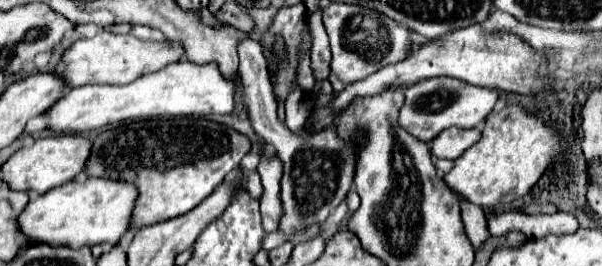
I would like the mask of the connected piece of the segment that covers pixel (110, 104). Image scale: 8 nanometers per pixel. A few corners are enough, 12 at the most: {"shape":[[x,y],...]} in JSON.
{"shape":[[183,59],[129,85],[83,85],[49,129],[231,113],[239,77]]}

